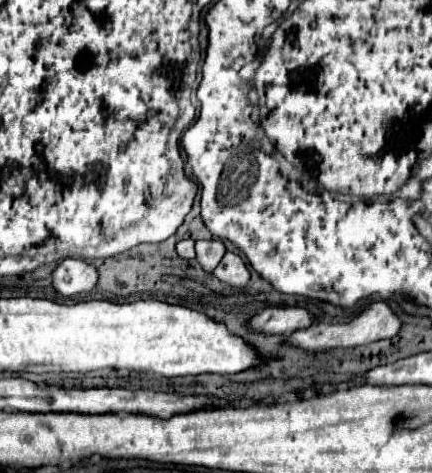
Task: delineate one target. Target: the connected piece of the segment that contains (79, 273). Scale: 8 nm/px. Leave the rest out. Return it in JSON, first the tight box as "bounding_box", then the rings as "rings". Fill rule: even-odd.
{"bounding_box":[52,259,96,297],"rings":[[[64,259],[52,271],[52,287],[64,297],[86,293],[96,285],[96,281],[96,267],[82,259]]]}

